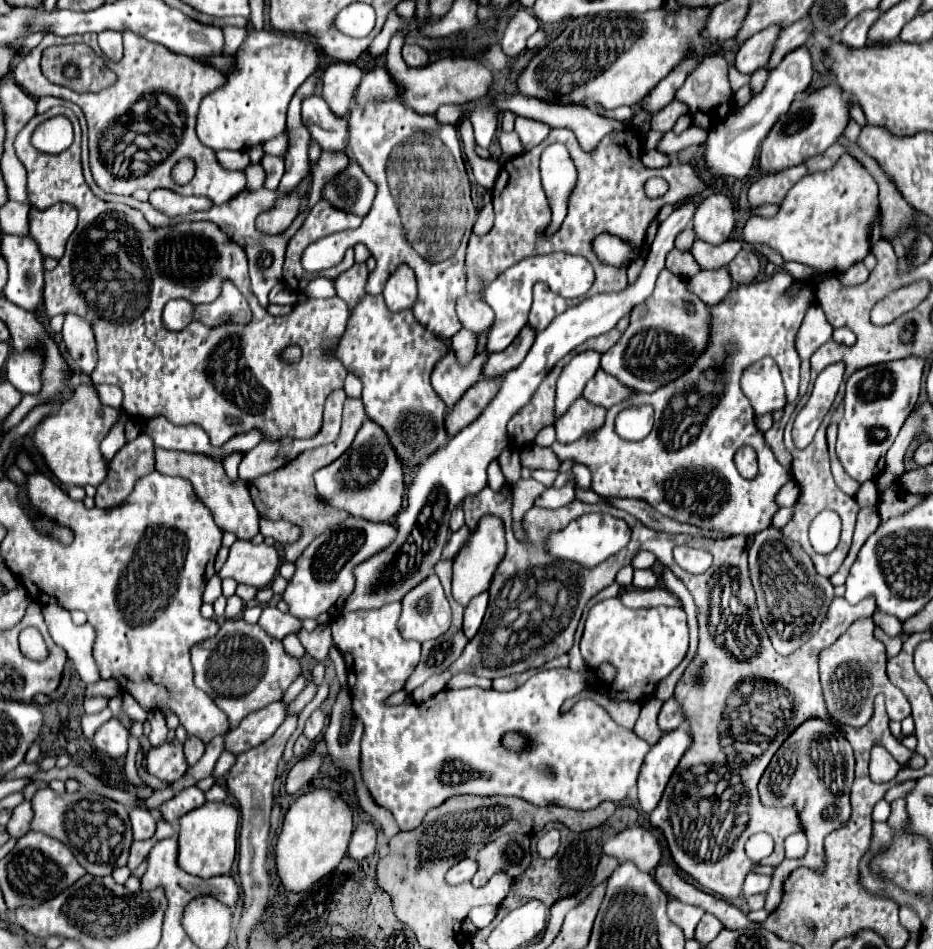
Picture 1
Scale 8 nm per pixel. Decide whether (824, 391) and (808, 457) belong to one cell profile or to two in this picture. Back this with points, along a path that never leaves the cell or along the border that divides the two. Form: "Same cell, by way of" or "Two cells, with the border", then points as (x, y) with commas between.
Two cells, with the border (793, 437), (793, 442), (800, 449), (806, 448), (813, 441), (817, 430), (823, 423), (824, 417), (831, 409), (836, 393), (839, 392), (842, 383)

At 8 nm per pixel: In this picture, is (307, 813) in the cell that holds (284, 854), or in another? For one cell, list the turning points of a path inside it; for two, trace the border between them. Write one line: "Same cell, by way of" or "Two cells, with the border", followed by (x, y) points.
Same cell, by way of (302, 836)

